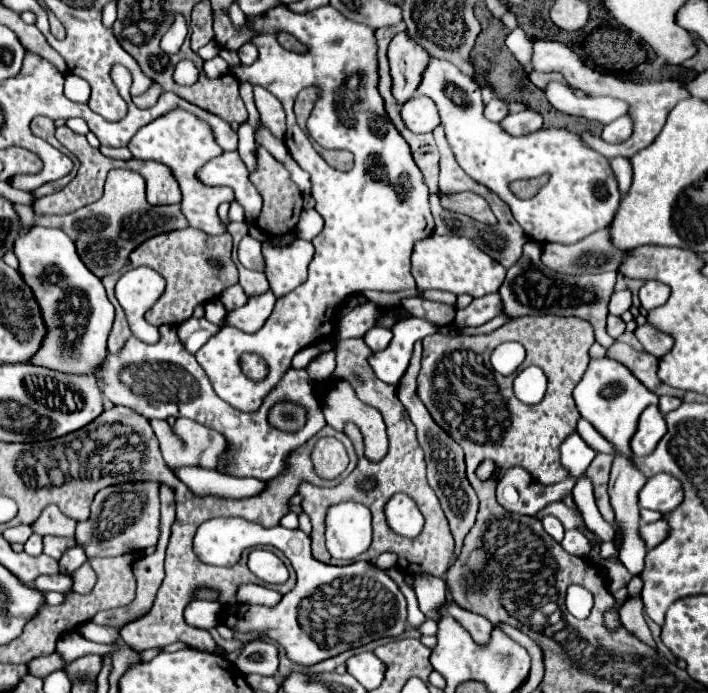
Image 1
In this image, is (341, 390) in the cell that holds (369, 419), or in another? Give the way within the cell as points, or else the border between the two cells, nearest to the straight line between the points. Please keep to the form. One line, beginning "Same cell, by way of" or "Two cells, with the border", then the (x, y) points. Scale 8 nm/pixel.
Same cell, by way of (351, 407)

